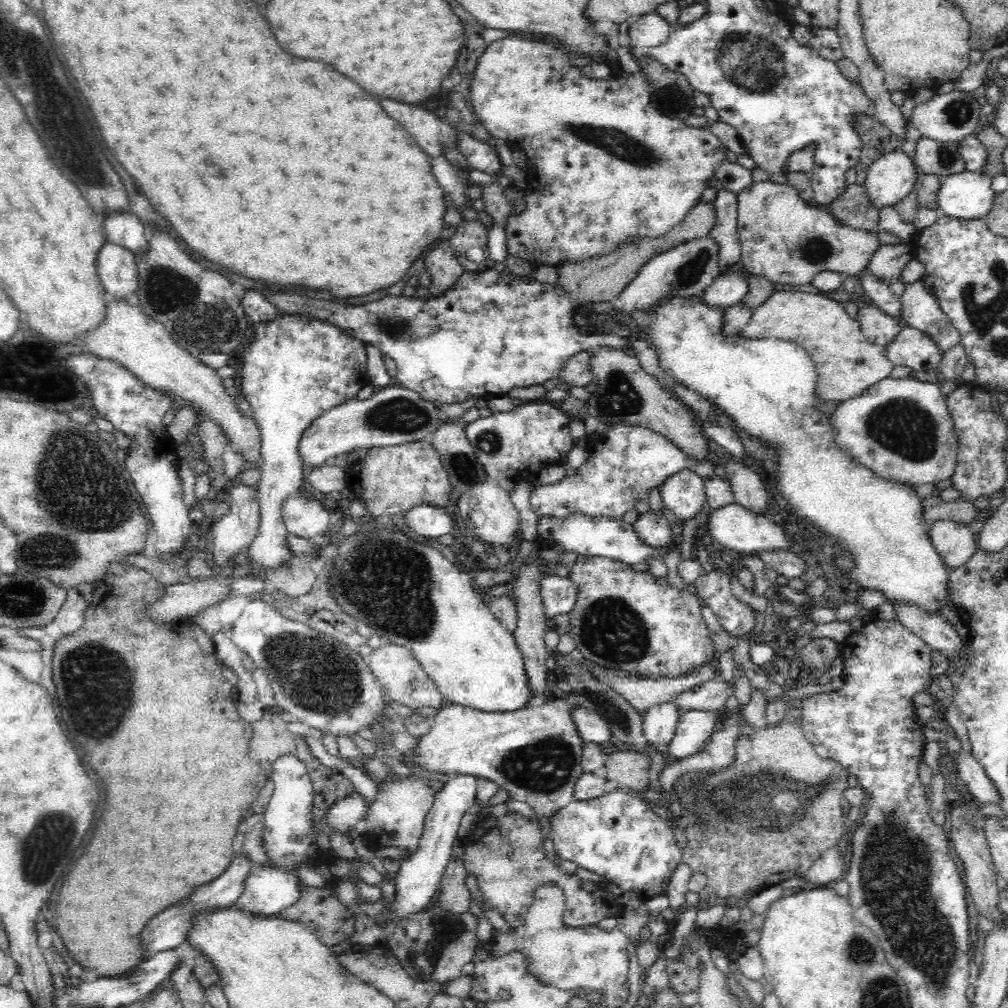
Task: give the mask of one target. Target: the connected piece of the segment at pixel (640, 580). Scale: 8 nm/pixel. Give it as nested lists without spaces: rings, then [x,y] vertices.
[[[578,555],[576,562],[572,568],[569,568],[568,577],[576,583],[578,587],[578,600],[568,613],[569,624],[565,630],[569,633],[575,644],[576,655],[580,658],[595,663],[604,668],[609,668],[615,671],[632,672],[636,678],[648,678],[658,680],[659,678],[678,678],[686,674],[692,674],[696,668],[702,665],[714,664],[713,642],[710,640],[707,624],[701,615],[701,601],[692,590],[692,586],[686,589],[679,590],[672,587],[666,577],[655,577],[649,571],[635,571],[632,565],[618,562],[609,558],[599,556]]]

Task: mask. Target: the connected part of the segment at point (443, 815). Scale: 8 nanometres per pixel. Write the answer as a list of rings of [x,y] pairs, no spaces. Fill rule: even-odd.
[[[454,773],[442,784],[442,788],[435,792],[433,805],[424,821],[423,833],[419,840],[416,855],[402,860],[398,874],[394,876],[393,884],[396,888],[396,904],[391,909],[397,912],[397,919],[406,918],[409,914],[424,911],[436,891],[439,890],[440,880],[444,874],[460,819],[475,804],[478,777],[476,775]]]

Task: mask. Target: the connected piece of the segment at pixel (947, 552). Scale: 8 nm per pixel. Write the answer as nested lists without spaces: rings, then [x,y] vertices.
[[[938,520],[930,524],[930,537],[950,570],[968,562],[976,552],[976,534],[966,523]]]

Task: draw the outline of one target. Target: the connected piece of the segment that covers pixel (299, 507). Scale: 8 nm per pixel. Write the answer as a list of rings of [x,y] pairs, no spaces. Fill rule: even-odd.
[[[292,494],[282,504],[283,523],[288,534],[313,540],[329,528],[328,511],[321,502]]]

